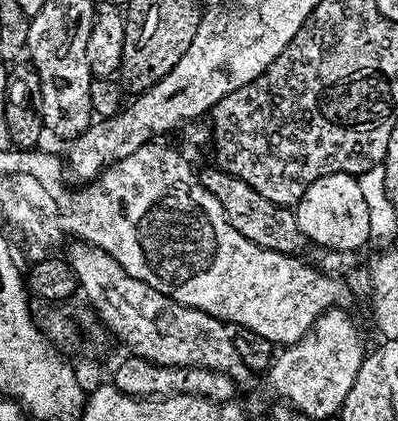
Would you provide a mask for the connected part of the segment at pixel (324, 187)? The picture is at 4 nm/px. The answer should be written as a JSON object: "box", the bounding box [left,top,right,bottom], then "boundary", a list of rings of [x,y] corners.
{"box":[293,173,371,250],"boundary":[[[333,173],[313,181],[293,210],[301,233],[319,249],[357,250],[366,248],[371,239],[369,231],[369,212],[361,193],[361,185],[354,175]]]}

